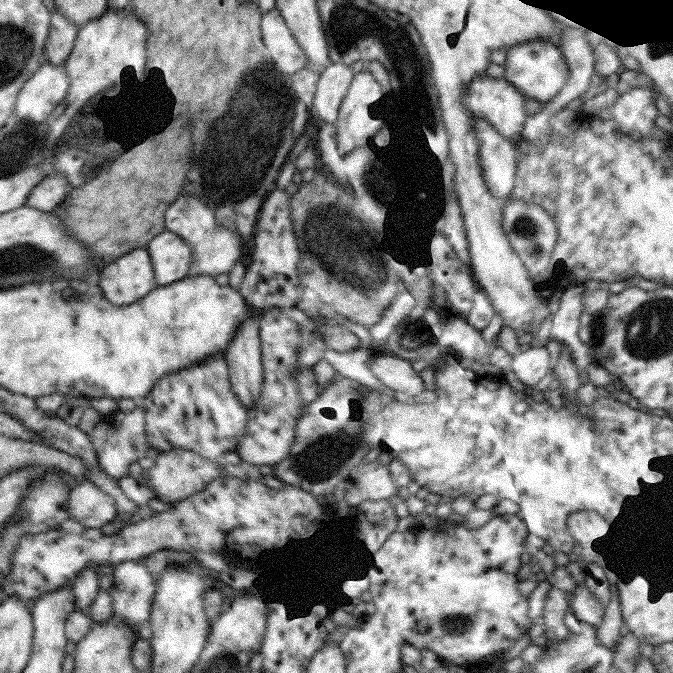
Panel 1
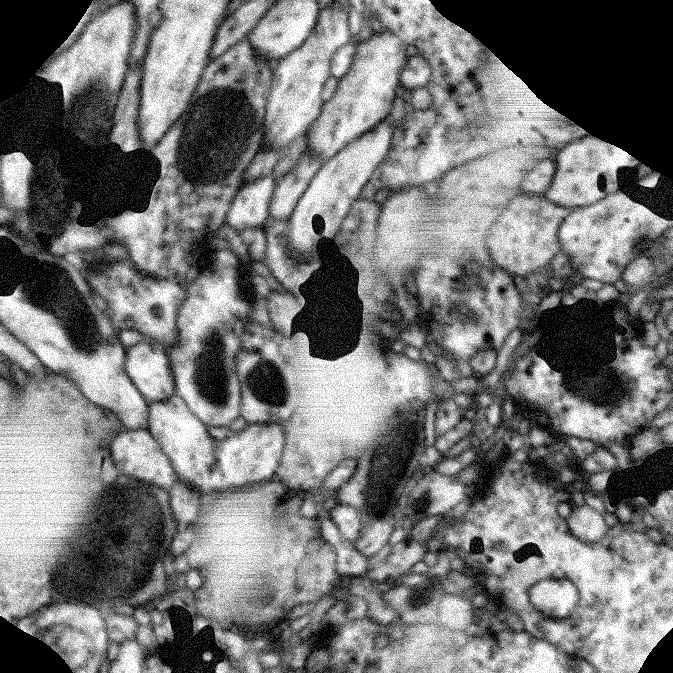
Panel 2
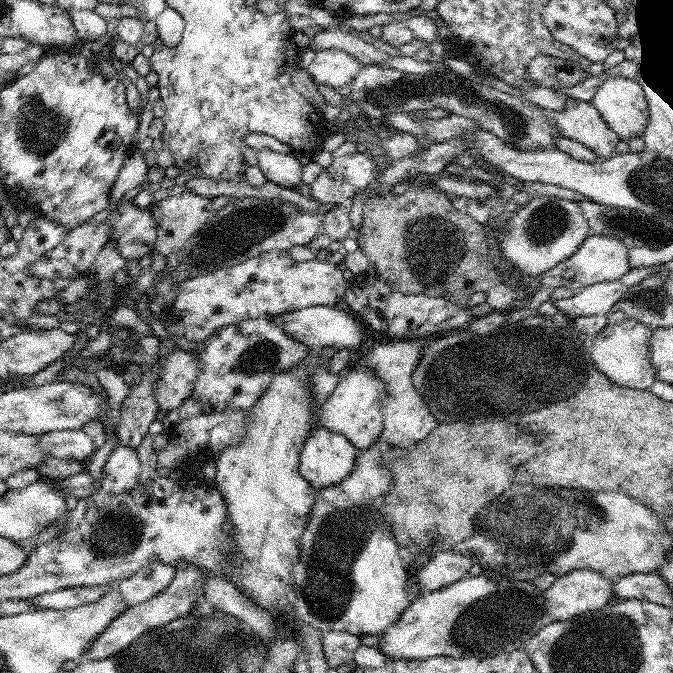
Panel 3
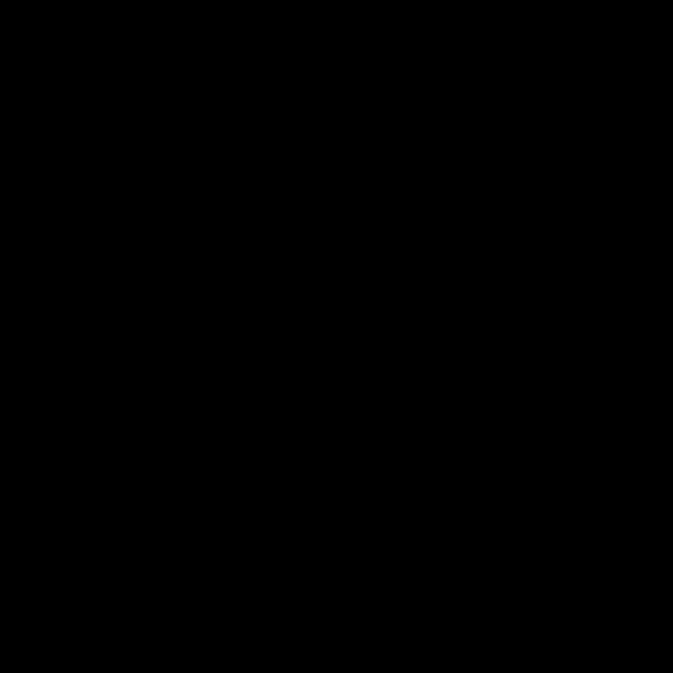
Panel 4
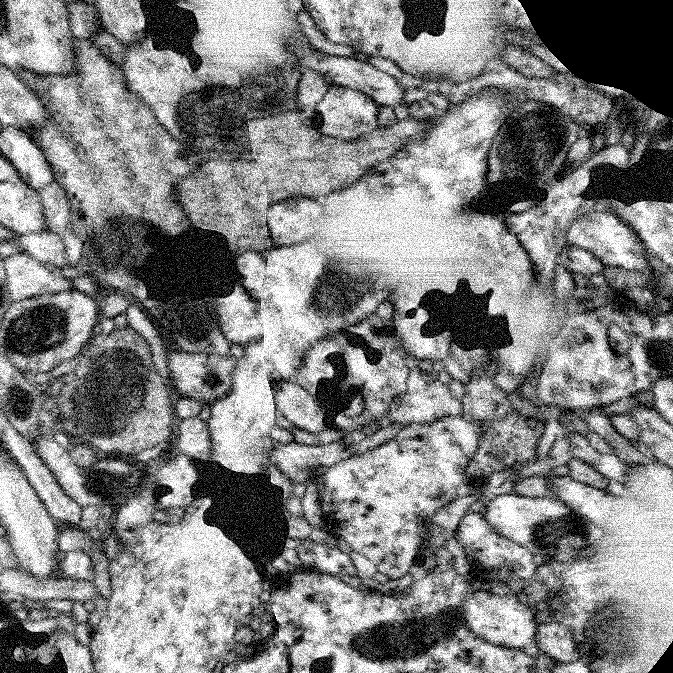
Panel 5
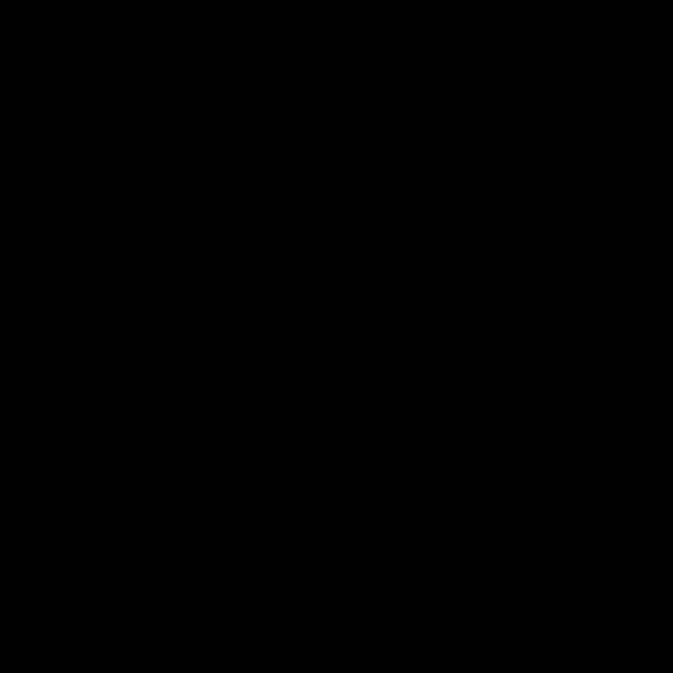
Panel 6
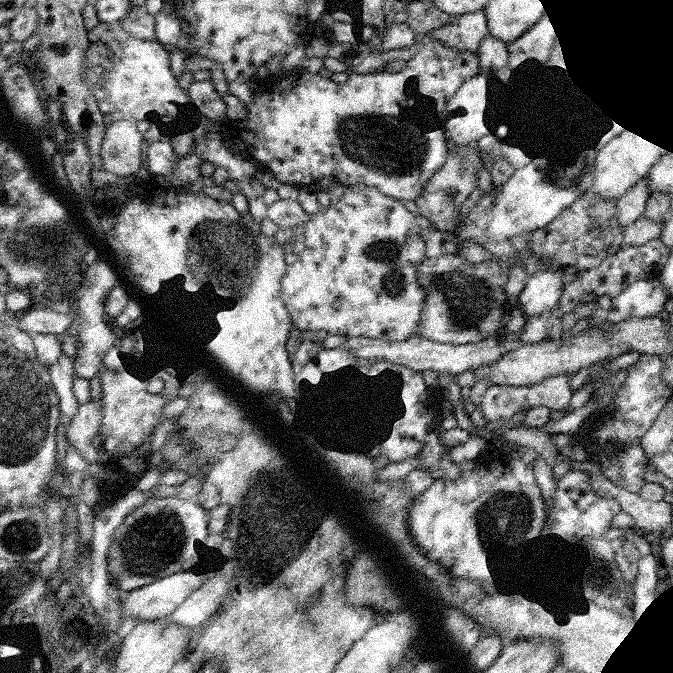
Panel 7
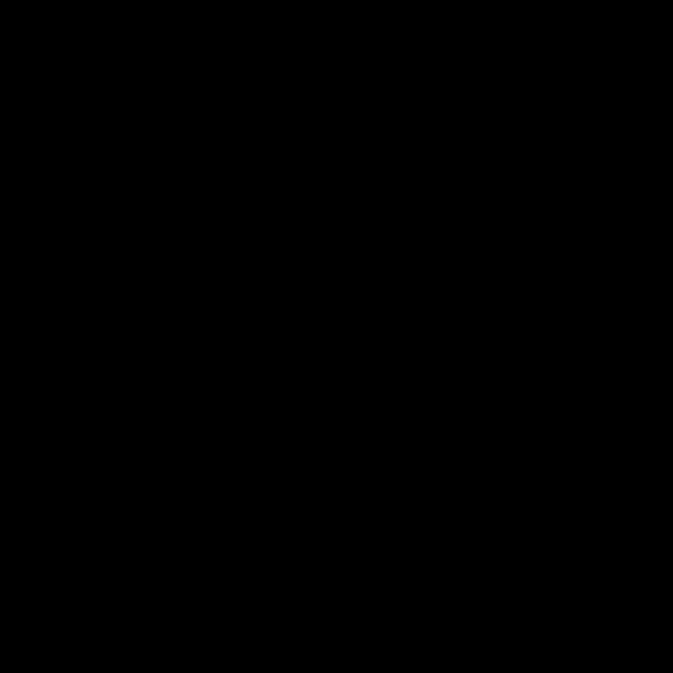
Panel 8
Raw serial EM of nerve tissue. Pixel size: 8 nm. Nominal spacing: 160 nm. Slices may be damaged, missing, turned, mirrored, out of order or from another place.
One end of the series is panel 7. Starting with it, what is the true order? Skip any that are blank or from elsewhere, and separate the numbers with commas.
7, 5, 1, 3, 2

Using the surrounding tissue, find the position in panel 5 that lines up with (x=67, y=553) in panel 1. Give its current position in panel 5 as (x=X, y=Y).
(x=560, y=384)

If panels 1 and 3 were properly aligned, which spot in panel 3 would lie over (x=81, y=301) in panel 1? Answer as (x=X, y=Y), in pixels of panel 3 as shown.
(x=296, y=515)

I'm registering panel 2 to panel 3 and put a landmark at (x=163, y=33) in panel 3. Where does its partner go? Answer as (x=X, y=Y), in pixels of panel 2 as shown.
(x=581, y=499)

